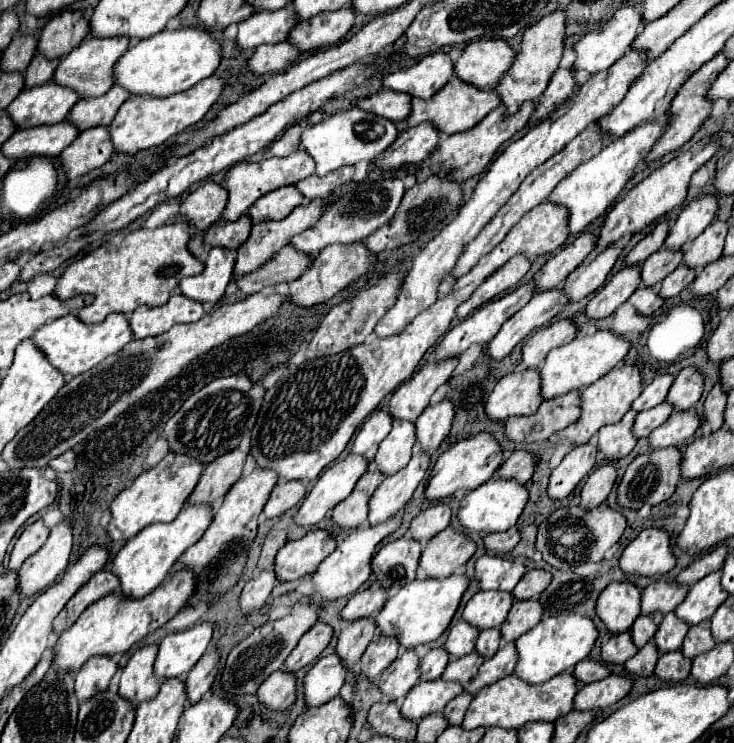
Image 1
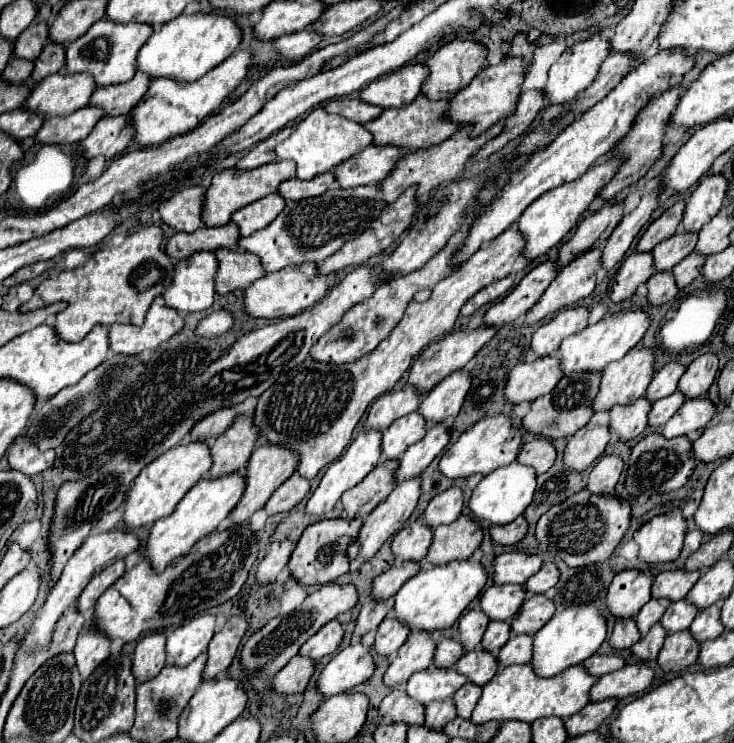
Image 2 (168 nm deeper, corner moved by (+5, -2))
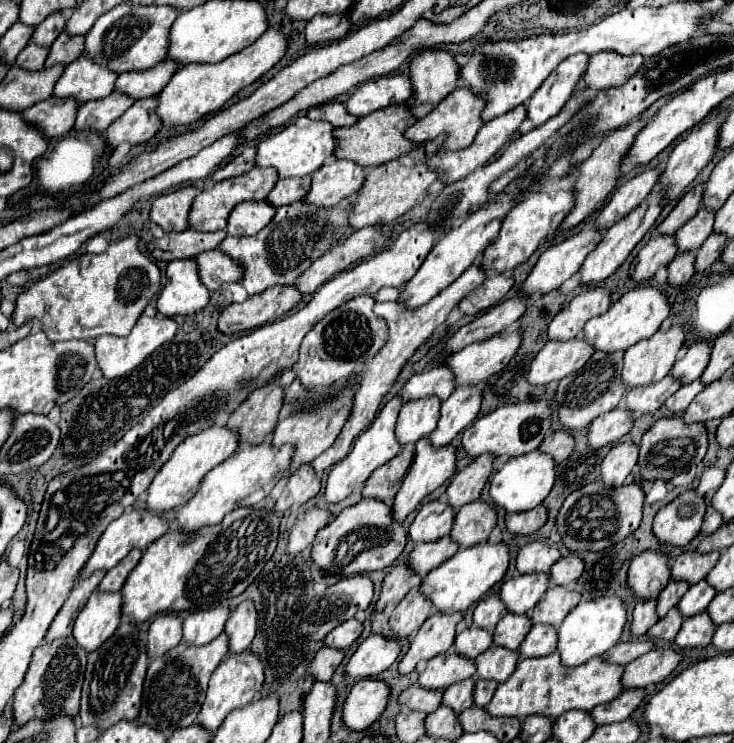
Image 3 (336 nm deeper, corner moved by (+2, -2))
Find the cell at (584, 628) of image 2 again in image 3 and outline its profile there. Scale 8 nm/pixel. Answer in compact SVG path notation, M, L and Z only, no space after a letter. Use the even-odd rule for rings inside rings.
M600 597L594 601L582 601L574 607L558 627L558 647L562 665L582 665L588 659L606 653L614 647L626 625L626 607L620 597Z

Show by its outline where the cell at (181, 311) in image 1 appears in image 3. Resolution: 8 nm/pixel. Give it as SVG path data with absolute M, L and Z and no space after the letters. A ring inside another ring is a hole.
M140 315L138 323L134 325L134 329L130 331L128 337L114 337L114 335L98 337L96 343L94 343L94 349L96 349L96 361L98 361L98 367L102 371L102 377L106 377L106 379L122 377L124 373L128 373L134 367L138 367L160 345L172 341L174 335L176 335L176 321L174 319L158 317L158 315L156 317Z

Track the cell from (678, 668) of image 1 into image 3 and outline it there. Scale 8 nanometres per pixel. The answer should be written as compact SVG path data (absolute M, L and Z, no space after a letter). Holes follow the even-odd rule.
M700 611L698 615L686 619L676 635L676 643L682 649L690 649L690 647L704 647L712 641L712 635L716 631L716 625L712 623L708 611Z

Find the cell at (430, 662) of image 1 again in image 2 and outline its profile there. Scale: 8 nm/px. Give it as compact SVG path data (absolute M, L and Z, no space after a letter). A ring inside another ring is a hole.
M443 639L441 643L437 643L435 649L435 659L431 663L431 667L439 667L439 669L449 669L457 663L457 659L463 655L463 647L459 647L459 643L455 639Z

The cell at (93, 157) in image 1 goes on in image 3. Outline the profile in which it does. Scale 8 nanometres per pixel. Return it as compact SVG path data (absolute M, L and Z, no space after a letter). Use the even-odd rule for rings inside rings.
M148 97L136 101L122 117L118 117L108 129L108 143L120 145L124 141L138 145L154 137L154 133L162 127L162 119L156 115L158 97Z

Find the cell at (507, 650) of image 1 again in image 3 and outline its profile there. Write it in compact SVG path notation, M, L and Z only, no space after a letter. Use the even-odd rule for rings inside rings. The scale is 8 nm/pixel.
M534 625L530 629L530 633L526 635L518 653L520 653L522 659L526 659L526 657L544 657L544 655L550 655L552 651L556 651L556 643L558 643L556 627Z

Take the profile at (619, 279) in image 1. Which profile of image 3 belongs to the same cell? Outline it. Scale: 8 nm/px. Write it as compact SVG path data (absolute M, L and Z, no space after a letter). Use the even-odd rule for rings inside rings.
M654 235L654 237L656 239L650 239L640 249L640 253L632 263L632 277L638 283L648 281L662 265L668 265L678 253L674 235Z

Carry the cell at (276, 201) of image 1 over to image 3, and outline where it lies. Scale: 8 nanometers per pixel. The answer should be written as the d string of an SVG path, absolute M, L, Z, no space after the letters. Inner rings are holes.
M244 201L234 207L228 217L228 235L242 237L242 235L256 235L262 231L274 217L276 209L266 201Z

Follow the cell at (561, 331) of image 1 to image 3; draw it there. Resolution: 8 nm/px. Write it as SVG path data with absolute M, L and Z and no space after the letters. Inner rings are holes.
M594 287L576 295L550 323L548 337L558 341L568 341L580 335L586 321L608 311L610 291L604 287Z

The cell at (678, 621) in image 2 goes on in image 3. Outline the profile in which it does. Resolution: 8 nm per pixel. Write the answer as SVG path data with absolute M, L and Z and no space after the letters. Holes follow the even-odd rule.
M702 579L700 583L696 583L688 589L688 593L680 599L678 607L684 613L684 617L692 617L692 615L704 611L708 607L708 603L714 599L714 595L716 595L714 587L708 585L706 579Z

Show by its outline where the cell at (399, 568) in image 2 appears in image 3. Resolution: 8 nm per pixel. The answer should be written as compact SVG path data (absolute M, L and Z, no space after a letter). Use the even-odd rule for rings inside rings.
M448 535L430 543L418 543L414 547L414 551L410 553L410 567L418 573L418 575L426 575L428 571L432 571L434 567L438 567L442 561L450 559L456 551L460 549L460 545L456 541L452 541Z

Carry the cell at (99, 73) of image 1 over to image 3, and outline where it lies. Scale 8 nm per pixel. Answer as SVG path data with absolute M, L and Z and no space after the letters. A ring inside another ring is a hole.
M130 1L120 3L102 15L90 33L86 35L84 55L94 59L116 73L124 71L144 71L166 59L170 45L170 27L178 17L178 9L172 5L136 5Z

